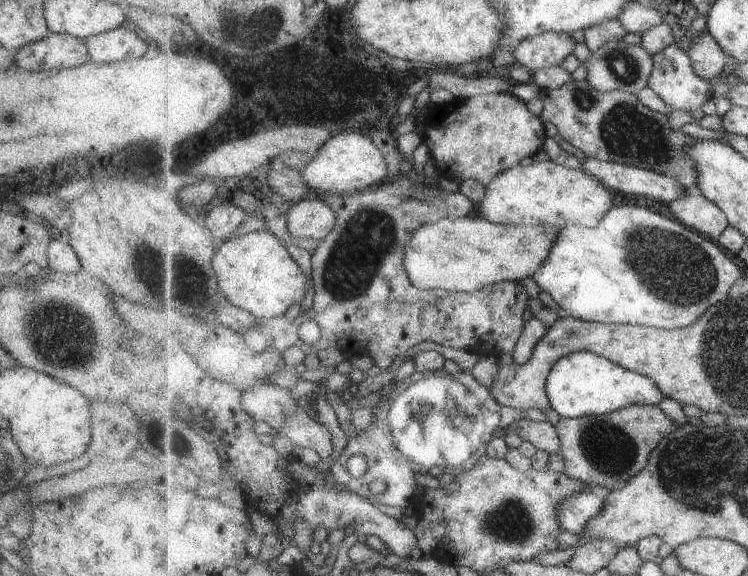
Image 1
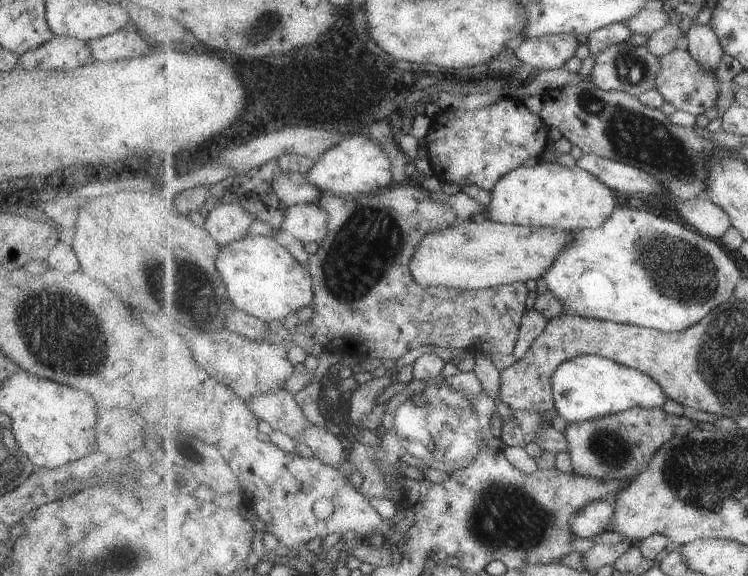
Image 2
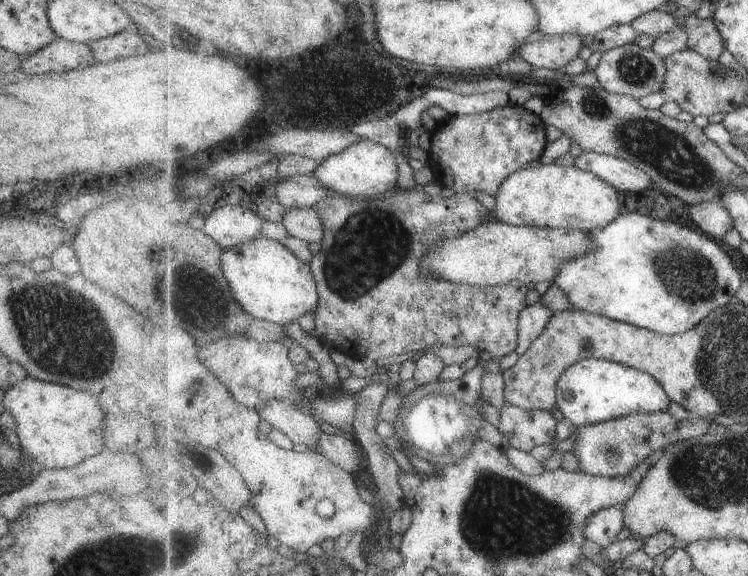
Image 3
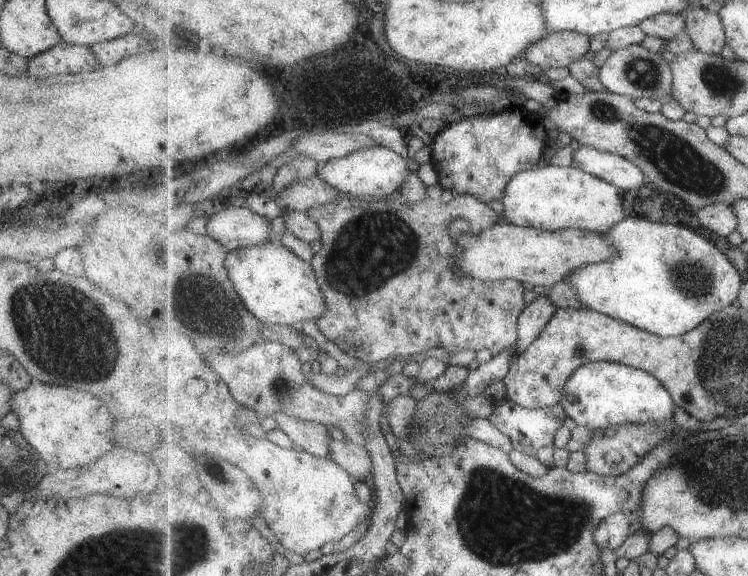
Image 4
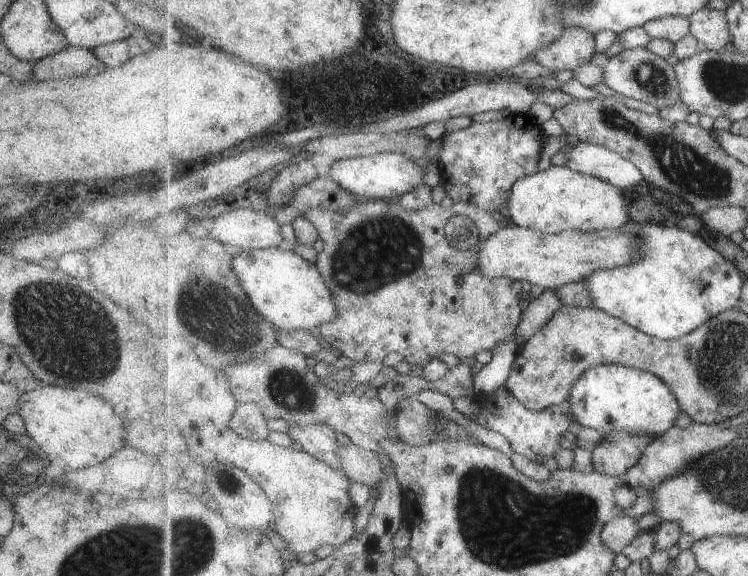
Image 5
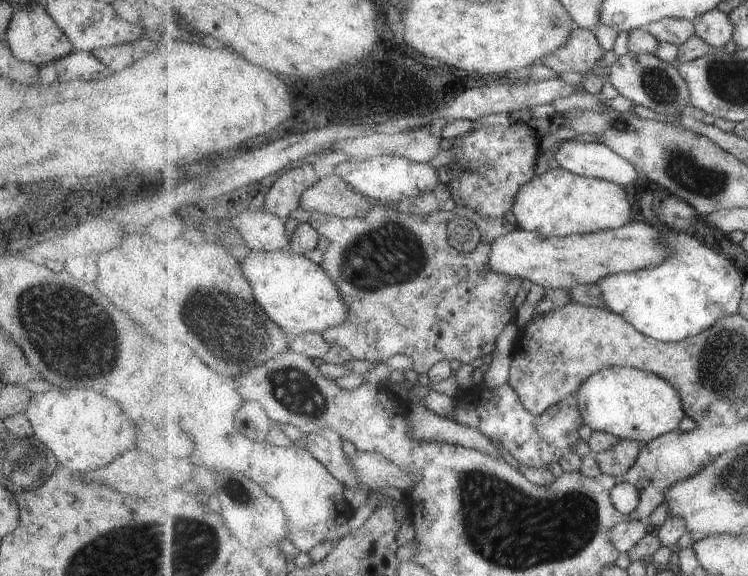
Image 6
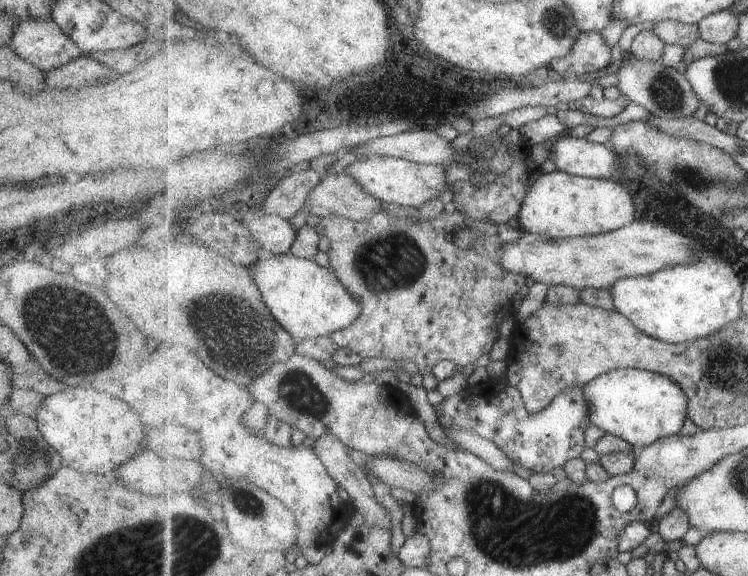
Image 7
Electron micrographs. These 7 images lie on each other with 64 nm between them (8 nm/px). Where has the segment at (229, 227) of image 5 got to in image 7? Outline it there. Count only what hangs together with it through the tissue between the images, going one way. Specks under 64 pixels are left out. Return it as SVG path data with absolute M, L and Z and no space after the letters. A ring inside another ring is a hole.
M263 215L251 222L244 220L244 224L251 229L252 237L260 242L263 251L271 255L291 252L298 233L289 219L279 215Z

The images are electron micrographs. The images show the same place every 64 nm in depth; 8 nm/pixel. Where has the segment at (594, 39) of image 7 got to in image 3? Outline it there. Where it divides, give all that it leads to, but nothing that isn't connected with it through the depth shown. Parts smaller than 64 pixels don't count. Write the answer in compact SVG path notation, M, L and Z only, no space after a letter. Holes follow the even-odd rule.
M538 35L525 42L519 50L533 68L563 70L583 50L583 35Z

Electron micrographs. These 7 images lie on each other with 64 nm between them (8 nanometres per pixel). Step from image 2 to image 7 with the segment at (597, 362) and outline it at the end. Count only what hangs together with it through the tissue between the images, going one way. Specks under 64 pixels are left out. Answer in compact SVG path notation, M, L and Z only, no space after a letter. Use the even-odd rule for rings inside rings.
M615 369L594 378L586 386L586 400L593 425L621 437L638 450L657 440L677 435L688 416L690 398L670 376L645 369Z

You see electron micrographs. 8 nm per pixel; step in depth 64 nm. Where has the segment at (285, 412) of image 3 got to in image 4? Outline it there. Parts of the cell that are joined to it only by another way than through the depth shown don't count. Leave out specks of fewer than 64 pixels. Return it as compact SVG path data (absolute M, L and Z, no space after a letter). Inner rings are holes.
M274 413L277 428L284 430L295 445L315 456L331 459L329 430L323 423L306 421L287 413Z

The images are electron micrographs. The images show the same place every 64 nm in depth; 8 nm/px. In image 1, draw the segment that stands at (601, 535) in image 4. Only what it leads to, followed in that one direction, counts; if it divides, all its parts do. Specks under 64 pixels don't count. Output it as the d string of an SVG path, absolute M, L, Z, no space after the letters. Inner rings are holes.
M596 486L587 488L581 495L568 497L558 509L562 530L583 535L590 522L603 514L610 492L608 488Z

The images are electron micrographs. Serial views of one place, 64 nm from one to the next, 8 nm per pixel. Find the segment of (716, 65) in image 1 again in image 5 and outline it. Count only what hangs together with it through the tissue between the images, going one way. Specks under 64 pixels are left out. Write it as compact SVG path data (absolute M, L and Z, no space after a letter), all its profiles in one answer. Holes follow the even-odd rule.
M702 8L690 18L690 32L709 51L721 51L731 41L730 22L726 11Z

